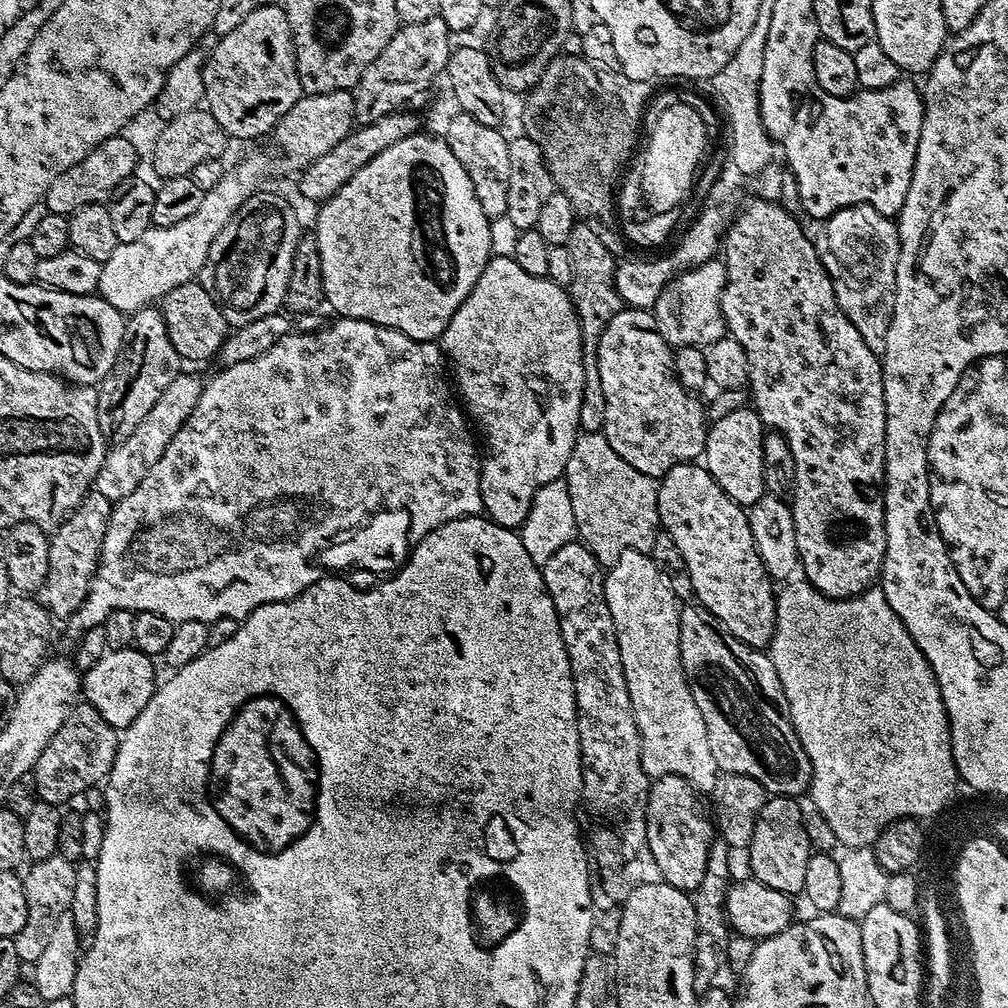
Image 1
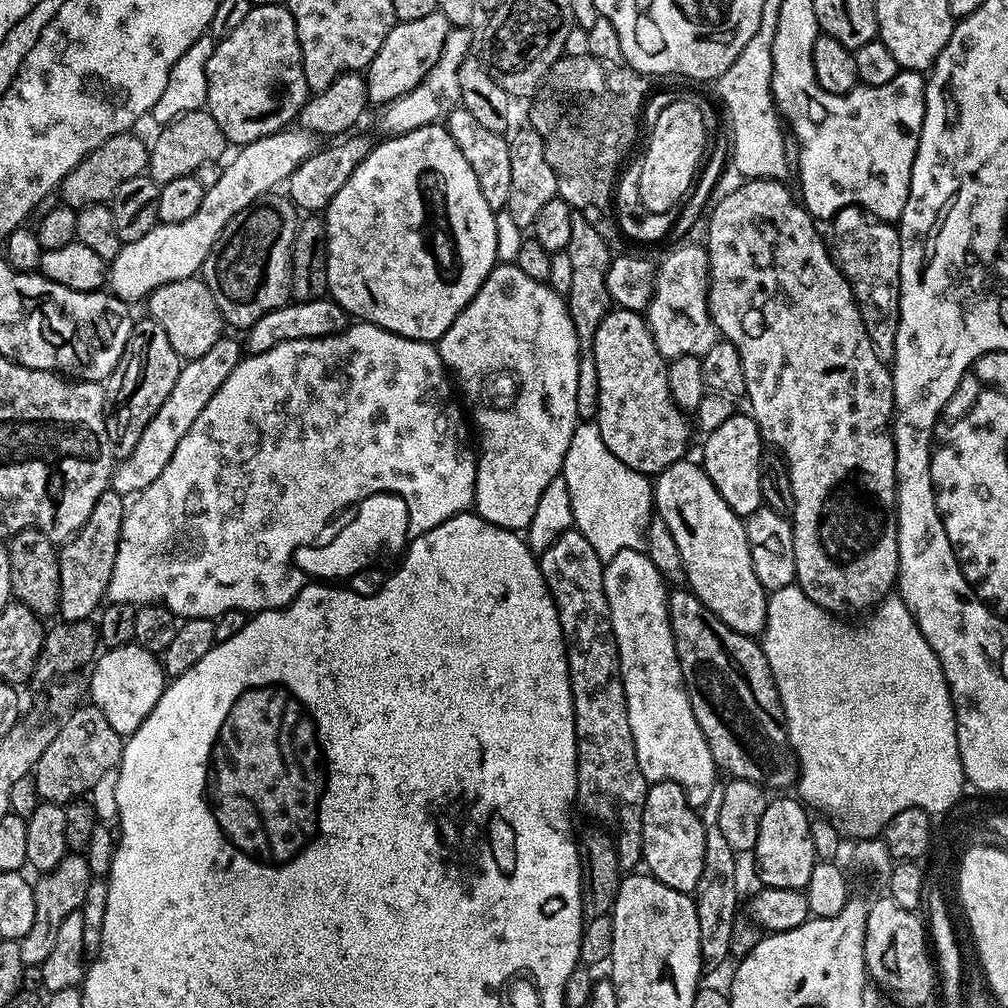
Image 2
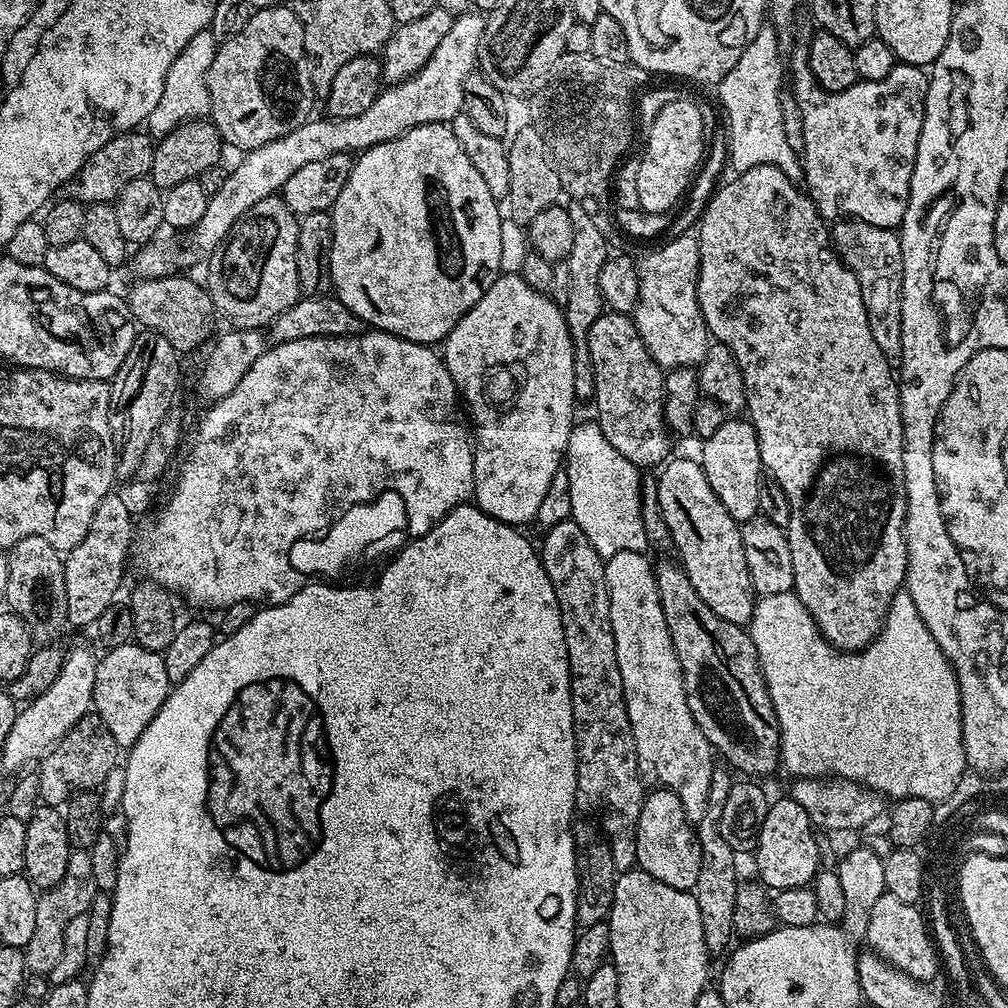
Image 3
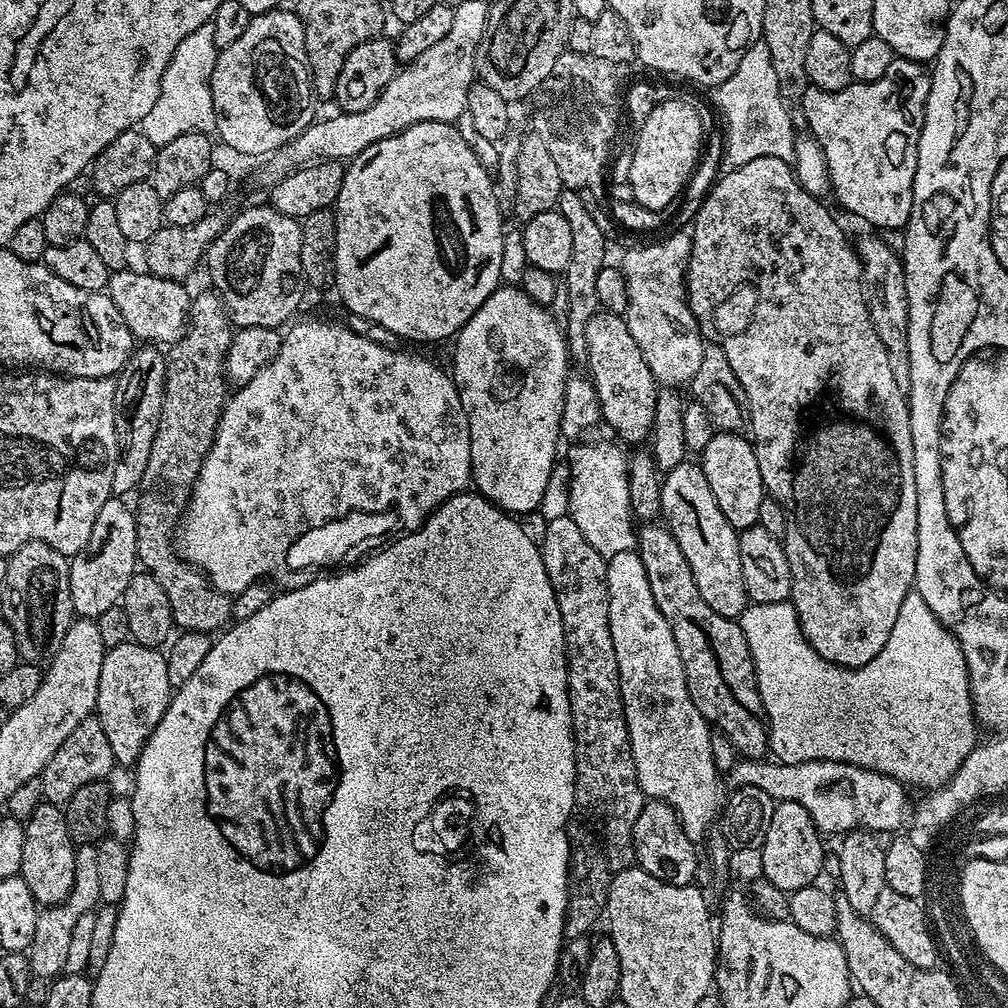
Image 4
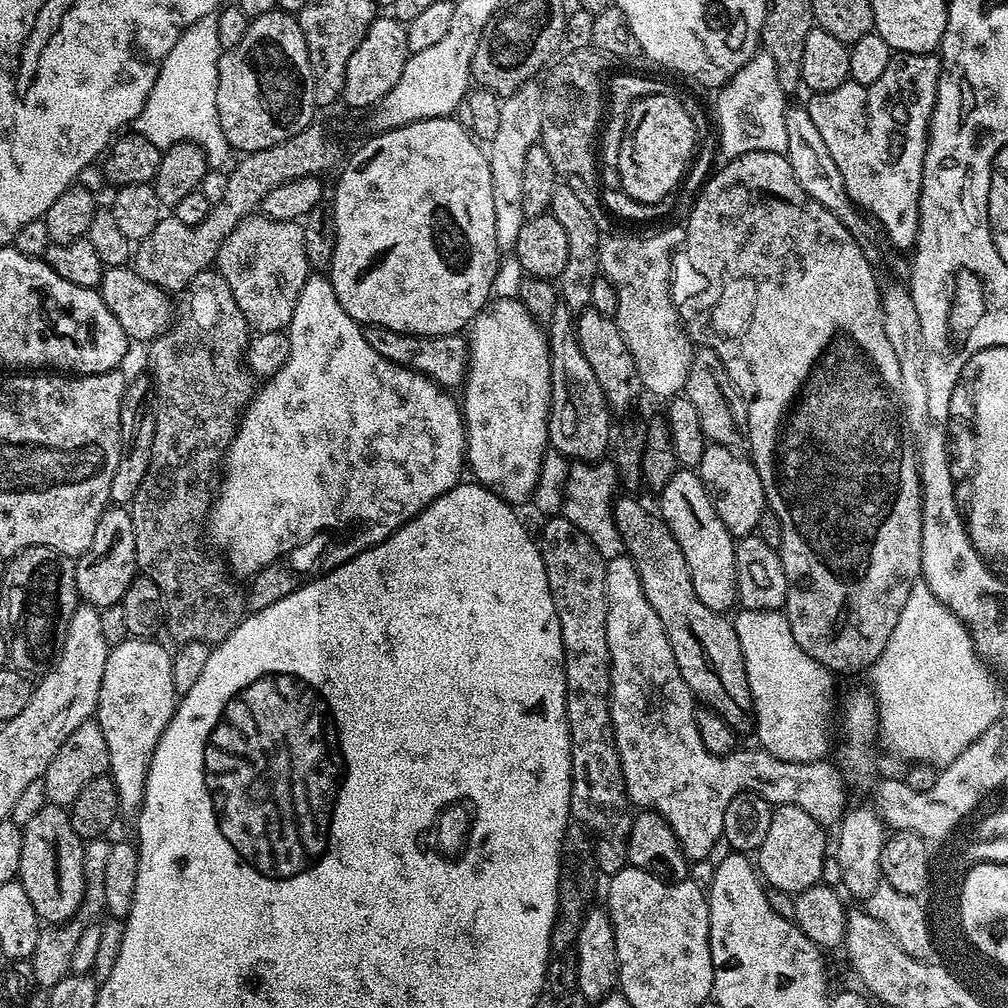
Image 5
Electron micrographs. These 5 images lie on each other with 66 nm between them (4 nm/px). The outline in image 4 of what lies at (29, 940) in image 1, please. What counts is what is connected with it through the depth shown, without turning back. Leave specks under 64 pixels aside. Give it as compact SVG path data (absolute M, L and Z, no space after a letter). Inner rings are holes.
M81 844L77 847L74 886L70 890L70 894L61 904L45 907L40 912L38 926L34 930L34 942L30 942L26 953L33 977L40 979L41 976L45 982L48 982L64 972L75 922L81 918L82 914L95 912L101 903L99 896L100 876L97 875L98 850L96 847L96 844Z

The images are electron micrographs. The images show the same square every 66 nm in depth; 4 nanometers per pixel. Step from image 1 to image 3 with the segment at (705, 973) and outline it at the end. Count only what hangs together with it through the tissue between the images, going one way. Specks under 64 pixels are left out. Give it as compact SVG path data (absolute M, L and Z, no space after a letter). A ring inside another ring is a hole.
M715 761L711 768L710 790L707 792L706 810L702 818L696 822L697 840L702 854L699 866L698 882L693 888L693 896L698 902L698 912L701 915L703 941L706 942L707 950L711 955L729 949L730 938L734 933L734 903L736 903L737 888L740 881L737 878L734 867L733 848L726 843L721 832L721 820L723 807L726 806L727 795L732 789L734 776L725 761Z

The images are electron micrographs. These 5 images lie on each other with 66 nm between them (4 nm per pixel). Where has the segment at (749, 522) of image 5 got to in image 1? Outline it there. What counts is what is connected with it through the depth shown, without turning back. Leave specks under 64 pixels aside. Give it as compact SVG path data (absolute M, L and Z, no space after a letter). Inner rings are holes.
M745 406L734 410L734 414L726 414L726 418L711 421L704 455L703 467L726 490L726 494L736 504L751 506L765 494L763 480L763 440L766 426L760 420L760 414L755 407Z

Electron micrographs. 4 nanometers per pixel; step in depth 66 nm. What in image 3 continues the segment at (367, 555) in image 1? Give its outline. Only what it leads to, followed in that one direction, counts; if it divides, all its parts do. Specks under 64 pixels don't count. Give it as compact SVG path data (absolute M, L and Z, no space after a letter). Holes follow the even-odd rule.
M384 490L376 495L370 503L360 503L352 506L329 527L323 534L294 542L288 551L290 564L306 578L318 574L320 578L336 578L348 565L354 563L366 550L376 542L388 536L407 531L408 519L406 518L406 502L402 494L396 490Z

